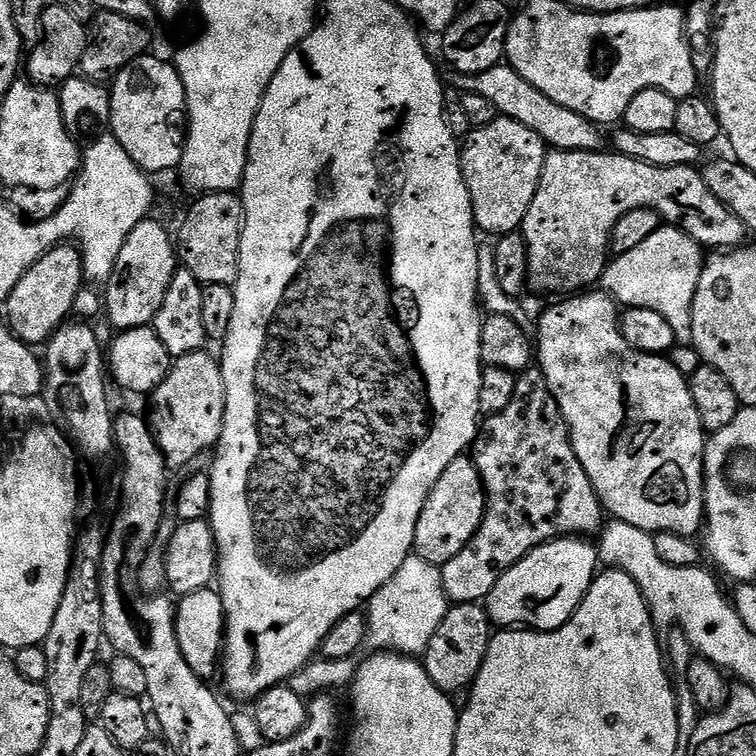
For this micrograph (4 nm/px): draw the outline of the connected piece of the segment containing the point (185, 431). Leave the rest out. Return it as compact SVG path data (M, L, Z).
M208 350L191 352L185 356L175 357L171 370L166 374L162 386L151 393L152 416L150 423L152 431L156 433L164 450L164 461L169 469L187 469L194 458L203 451L215 449L220 442L220 435L224 429L224 415L226 414L226 386L222 378L219 359L211 356Z

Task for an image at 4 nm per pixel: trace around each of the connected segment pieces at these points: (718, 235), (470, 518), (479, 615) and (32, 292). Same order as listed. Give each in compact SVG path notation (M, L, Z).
M615 150L549 151L544 158L542 178L534 194L534 202L530 202L530 210L526 210L522 225L528 247L528 283L531 291L580 294L599 285L600 277L608 267L614 226L618 226L620 219L630 214L630 210L649 206L658 206L664 214L668 211L676 212L680 208L679 223L684 233L705 249L731 250L745 243L744 223L730 209L722 206L722 202L718 202L714 194L710 194L710 186L706 186L703 175L695 167L659 168L638 162L634 158L626 158Z
M462 455L450 462L422 506L416 527L415 555L437 566L450 562L450 558L457 556L468 545L470 538L474 538L484 517L485 503L484 483L476 469L475 459Z
M483 603L452 604L446 618L442 618L442 626L434 630L434 638L430 638L430 646L422 657L424 669L430 674L434 686L449 694L454 690L471 688L482 670L493 635L494 625L488 619L488 610Z
M65 242L57 244L14 286L12 293L8 295L6 307L6 319L12 333L19 340L23 340L29 346L47 345L49 338L58 331L72 316L74 298L78 298L80 289L85 287L84 257L81 249L75 243Z

